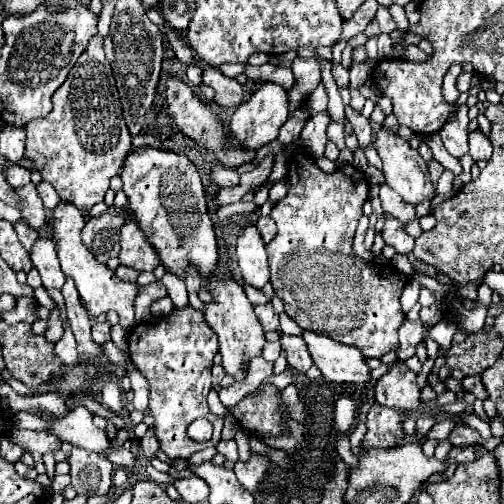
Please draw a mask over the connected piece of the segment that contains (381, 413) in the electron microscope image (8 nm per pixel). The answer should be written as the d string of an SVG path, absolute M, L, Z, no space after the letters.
M374 403L368 411L368 419L366 419L368 433L362 445L366 449L396 447L404 437L402 421L404 421L404 413L396 413L396 409L388 409Z

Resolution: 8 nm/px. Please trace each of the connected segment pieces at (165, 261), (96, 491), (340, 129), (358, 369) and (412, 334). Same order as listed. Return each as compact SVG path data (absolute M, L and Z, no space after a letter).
M140 147L126 155L120 177L124 183L122 191L128 197L128 207L152 247L158 251L162 265L182 277L184 267L194 263L200 267L202 277L208 277L214 271L218 247L202 181L188 157L156 147Z
M72 449L68 457L72 487L78 495L108 495L114 465L102 455L84 449Z
M332 121L332 123L328 125L326 135L328 135L328 139L334 141L340 149L346 147L346 143L344 143L344 125L342 125L342 123L334 123L334 121Z
M306 331L304 341L314 365L334 383L368 383L370 367L360 349L334 341L332 337Z
M405 316L402 327L400 327L400 331L398 331L398 335L400 335L398 359L402 359L402 361L404 361L404 359L408 359L408 357L412 357L412 355L414 355L416 343L424 341L424 339L428 337L428 331L426 331L426 327L424 327L420 321L410 323Z

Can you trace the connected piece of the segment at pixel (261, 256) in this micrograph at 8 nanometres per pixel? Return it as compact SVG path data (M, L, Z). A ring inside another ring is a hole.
M248 225L240 231L236 257L238 257L244 283L262 289L270 281L270 267L268 267L264 241L254 225Z

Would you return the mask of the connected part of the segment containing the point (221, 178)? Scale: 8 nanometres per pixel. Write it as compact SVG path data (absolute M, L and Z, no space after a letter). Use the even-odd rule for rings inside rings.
M212 167L210 171L210 179L212 183L220 185L220 187L232 187L236 185L240 179L238 179L238 173L234 169L228 169L228 167Z

